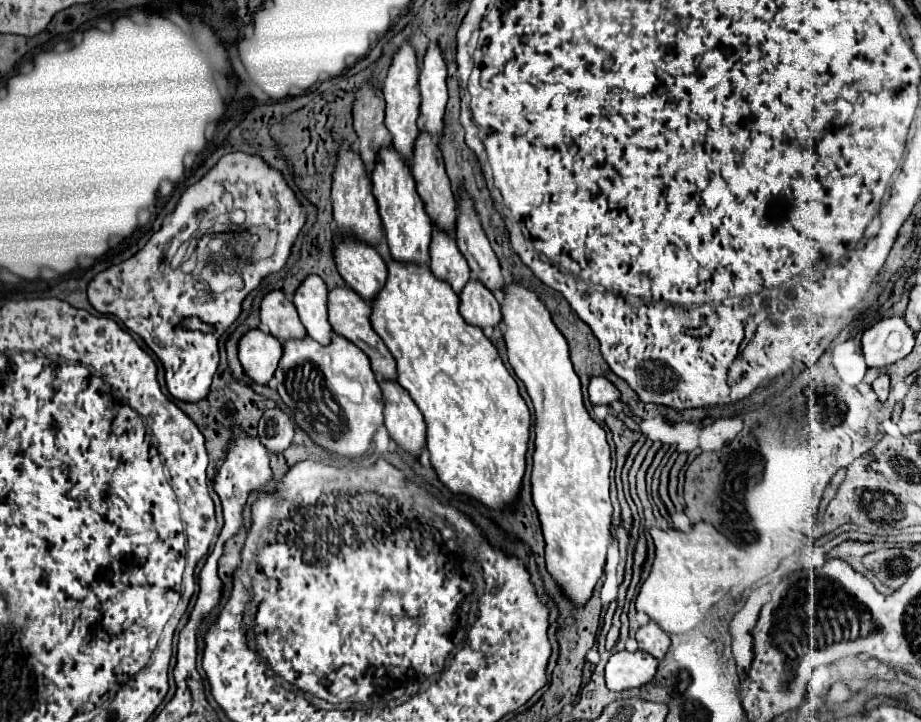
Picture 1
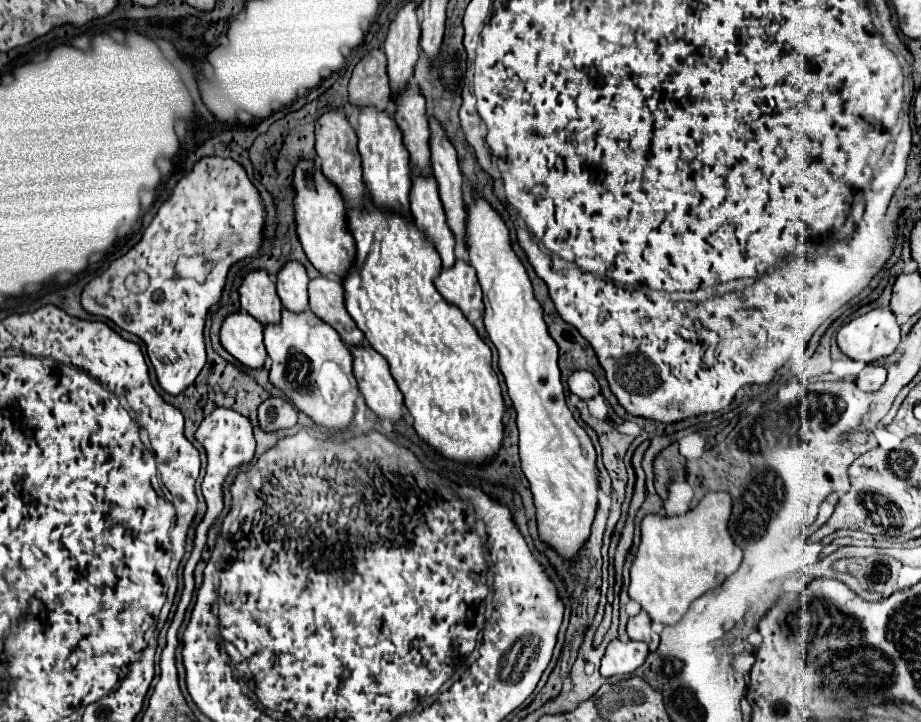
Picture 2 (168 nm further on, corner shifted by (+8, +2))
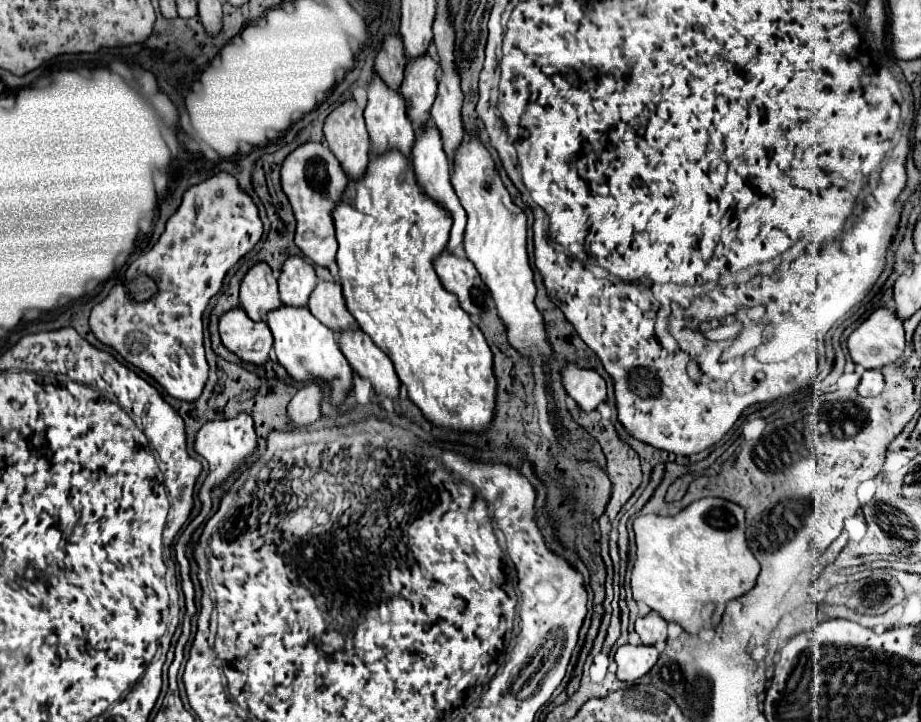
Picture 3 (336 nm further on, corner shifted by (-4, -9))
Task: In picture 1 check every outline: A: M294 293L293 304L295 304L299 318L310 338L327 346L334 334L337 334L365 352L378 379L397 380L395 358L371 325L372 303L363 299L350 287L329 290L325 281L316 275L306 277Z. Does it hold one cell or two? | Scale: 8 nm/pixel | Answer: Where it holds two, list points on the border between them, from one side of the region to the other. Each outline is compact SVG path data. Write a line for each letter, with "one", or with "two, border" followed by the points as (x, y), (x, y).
A: two, border (330, 290), (327, 296), (328, 322), (334, 333)

